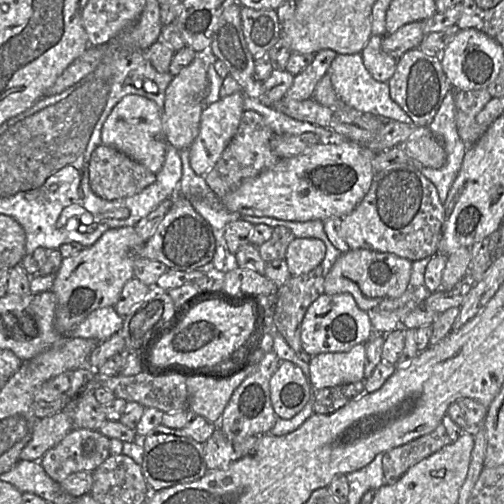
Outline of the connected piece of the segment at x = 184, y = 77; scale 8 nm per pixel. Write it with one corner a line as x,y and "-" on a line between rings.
209,50
206,53
197,53
194,60
173,76
167,86
162,109
163,130
167,143
178,150
190,147
199,133
200,116
208,93
207,69
215,60
217,59

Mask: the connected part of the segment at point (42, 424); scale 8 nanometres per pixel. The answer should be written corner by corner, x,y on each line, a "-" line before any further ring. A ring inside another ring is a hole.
66,411
39,419
32,439
20,454
20,460
40,461
53,447
59,444
74,429

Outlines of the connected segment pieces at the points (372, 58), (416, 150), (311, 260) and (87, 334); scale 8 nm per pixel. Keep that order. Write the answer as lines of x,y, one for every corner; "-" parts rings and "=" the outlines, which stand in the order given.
371,35
360,54
371,76
378,82
388,82
395,72
398,59
382,52
382,37
=
418,127
400,146
409,157
417,160
424,167
439,169
447,159
444,148
434,138
429,127
=
294,238
288,245
284,260
292,276
307,273
321,264
326,246
318,238
=
114,306
103,307
90,313
70,334
65,336
83,339
95,339
99,343
102,343
120,331
123,321
124,317
120,316
116,312

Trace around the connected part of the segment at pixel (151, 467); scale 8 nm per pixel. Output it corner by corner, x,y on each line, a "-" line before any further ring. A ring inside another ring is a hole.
159,425
142,439
142,444
144,454
140,465
151,492
196,481
208,470
204,459
204,444
195,441
185,428
173,429

